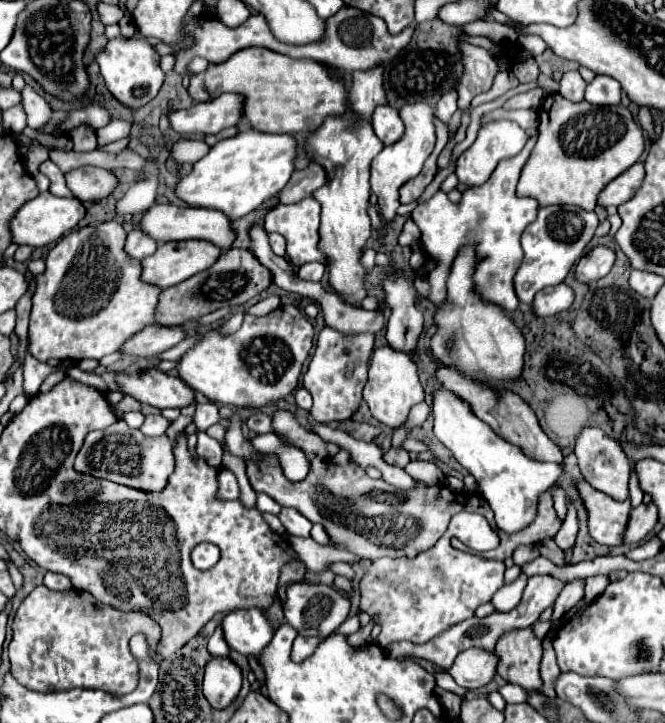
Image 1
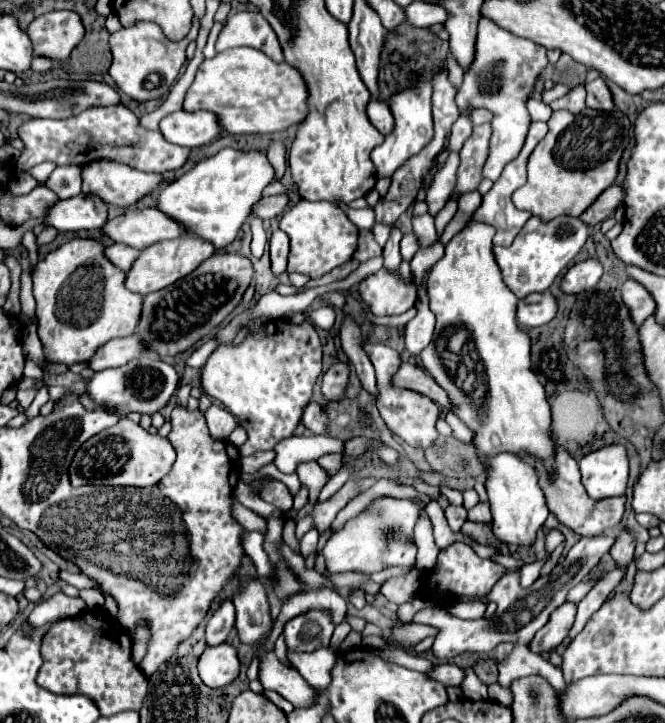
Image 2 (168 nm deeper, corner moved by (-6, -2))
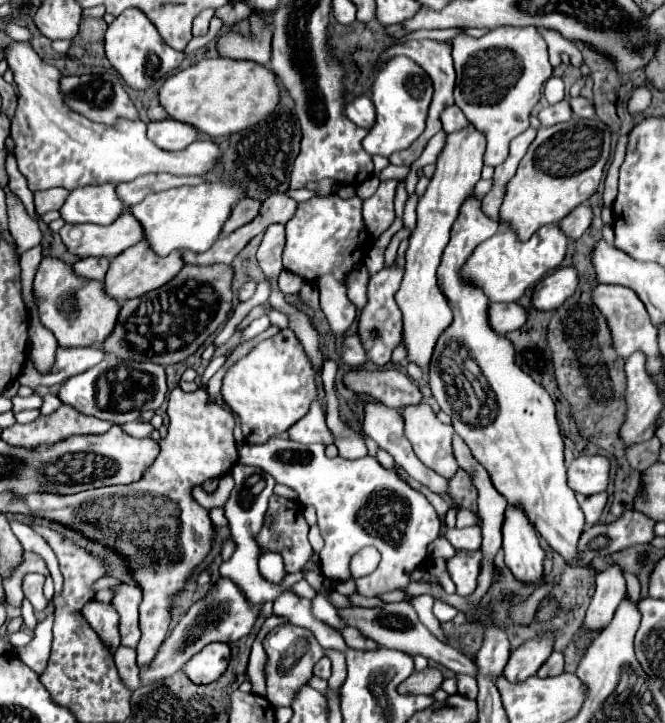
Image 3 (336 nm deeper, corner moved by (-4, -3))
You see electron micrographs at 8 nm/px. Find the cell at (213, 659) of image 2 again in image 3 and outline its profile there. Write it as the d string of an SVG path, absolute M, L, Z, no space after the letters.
M210 643L184 665L184 671L198 685L212 683L226 671L228 663L230 647L226 643Z

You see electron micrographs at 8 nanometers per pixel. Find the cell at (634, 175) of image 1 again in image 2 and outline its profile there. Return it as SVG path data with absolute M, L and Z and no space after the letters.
M614 184L610 188L606 188L594 204L588 206L588 210L584 210L580 214L580 220L588 226L594 226L602 220L606 220L620 204L622 204L622 198L624 198L624 192L622 192L622 186L620 184Z

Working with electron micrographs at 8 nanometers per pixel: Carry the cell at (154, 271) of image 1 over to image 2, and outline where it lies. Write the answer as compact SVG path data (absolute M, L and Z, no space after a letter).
M176 238L176 240L156 242L140 252L132 268L128 270L124 284L128 290L142 296L148 292L162 290L172 282L176 282L178 278L182 278L184 274L190 274L190 270L200 266L200 262L204 262L204 258L210 258L212 254L214 254L214 246L210 242L204 242L202 238Z

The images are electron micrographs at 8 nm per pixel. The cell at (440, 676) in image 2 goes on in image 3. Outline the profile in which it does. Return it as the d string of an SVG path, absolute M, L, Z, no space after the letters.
M426 667L424 671L414 671L402 685L398 685L400 693L412 693L412 695L432 695L436 689L440 689L444 677L440 669L436 667Z

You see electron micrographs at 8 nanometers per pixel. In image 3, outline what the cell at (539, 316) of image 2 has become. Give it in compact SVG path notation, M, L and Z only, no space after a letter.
M492 303L490 305L490 325L496 333L510 333L522 327L526 319L530 317L528 309L524 309L520 303Z

